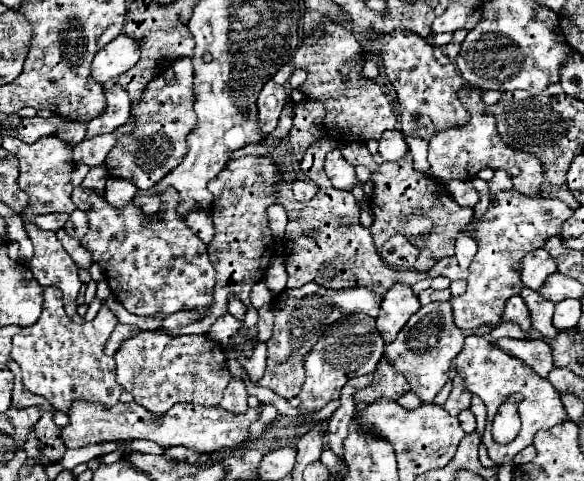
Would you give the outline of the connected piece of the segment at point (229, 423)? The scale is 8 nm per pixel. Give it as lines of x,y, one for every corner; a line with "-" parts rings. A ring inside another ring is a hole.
191,402
175,404
163,416
151,416
147,408
141,404
115,404
115,408
99,408
99,404
79,404
71,406
69,424
61,430
67,448
81,448
99,442
125,442
145,438
157,442
161,448
167,446
185,446
189,450
197,450
201,454
215,452
219,448
233,448
239,440
247,440
247,424
251,424
251,416
255,416
255,408
249,408
243,416
231,416
223,412
223,408
203,408

